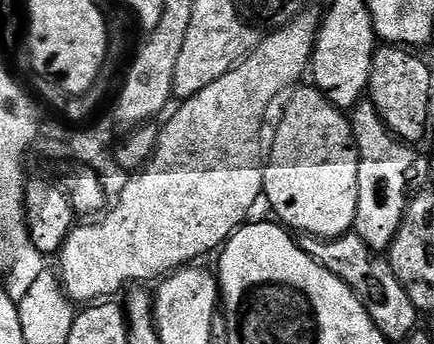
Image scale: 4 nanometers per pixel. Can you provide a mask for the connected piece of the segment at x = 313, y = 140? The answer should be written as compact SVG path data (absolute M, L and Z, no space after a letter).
M300 85L290 91L291 99L283 110L283 119L275 130L275 139L269 142L269 157L263 167L262 197L267 198L276 219L303 236L339 238L355 225L357 216L357 168L359 153L351 141L351 123L348 115L331 103L314 85Z

